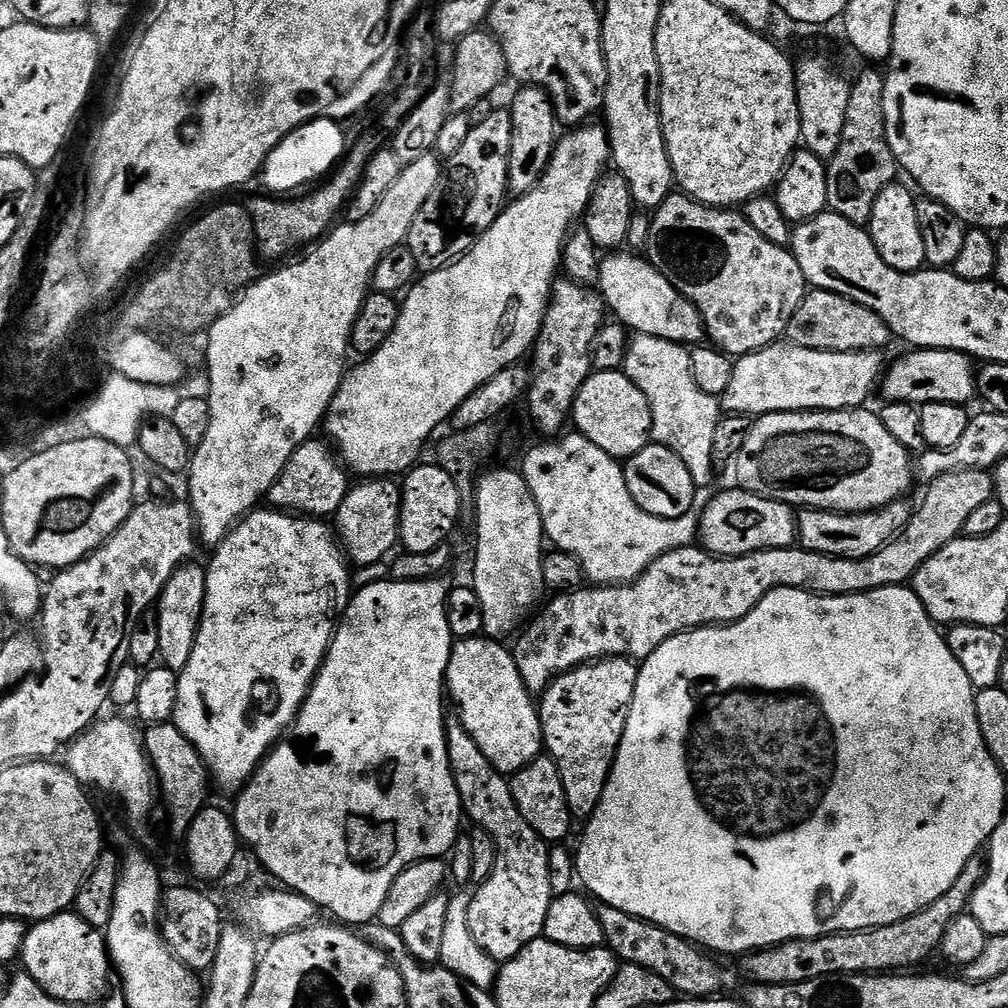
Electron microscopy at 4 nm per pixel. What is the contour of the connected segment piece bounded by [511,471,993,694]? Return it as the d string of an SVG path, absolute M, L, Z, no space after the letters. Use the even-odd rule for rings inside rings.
M987 471L946 473L945 476L929 483L926 490L928 493L925 494L924 501L915 505L910 522L903 532L894 537L889 544L882 546L882 550L861 560L818 554L799 546L771 548L751 552L745 556L725 557L711 556L700 546L689 546L675 548L662 554L662 558L658 558L637 580L631 580L629 584L585 586L577 592L553 595L552 601L539 609L540 617L538 612L535 619L515 637L516 648L511 649L511 654L516 659L518 674L522 674L522 682L528 687L529 692L540 694L557 676L571 672L582 664L607 660L610 656L626 656L633 662L643 662L650 654L654 654L654 650L658 650L658 646L662 646L662 642L679 632L737 624L775 588L801 588L816 596L853 596L859 592L907 585L922 566L922 562L926 562L950 541L957 539L964 531L966 518L970 518L970 514L974 514L974 510L978 510L982 502L993 499L992 478Z

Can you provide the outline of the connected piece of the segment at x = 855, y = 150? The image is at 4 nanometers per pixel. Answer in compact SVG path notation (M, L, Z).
M868 66L857 80L851 81L850 106L846 106L846 126L842 129L842 146L838 146L838 154L827 161L828 177L826 178L826 198L828 208L850 222L864 226L872 216L874 202L886 186L897 183L898 165L890 150L890 142L886 138L886 122L884 121L884 76L876 73L875 67Z

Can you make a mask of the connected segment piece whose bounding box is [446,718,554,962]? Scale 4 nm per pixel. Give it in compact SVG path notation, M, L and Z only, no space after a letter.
M452 718L447 721L446 731L448 733L448 757L452 767L452 777L458 786L460 795L460 807L463 815L473 821L475 827L486 830L496 847L496 861L494 870L484 879L471 893L472 901L468 911L470 922L470 934L474 934L474 942L490 954L498 962L514 959L519 952L530 942L541 939L546 926L546 914L553 902L552 891L550 890L550 870L548 869L549 845L538 835L535 830L522 818L518 806L514 802L512 785L497 770L495 766L478 750L478 742L470 738L470 734L460 725L459 719Z

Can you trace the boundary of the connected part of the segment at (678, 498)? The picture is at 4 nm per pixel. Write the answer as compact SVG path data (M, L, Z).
M649 442L641 452L627 457L623 470L630 498L634 498L634 502L638 502L638 506L646 514L677 520L696 508L696 483L694 478L690 478L690 470L686 470L686 462L682 462L682 458L674 454L674 450Z

